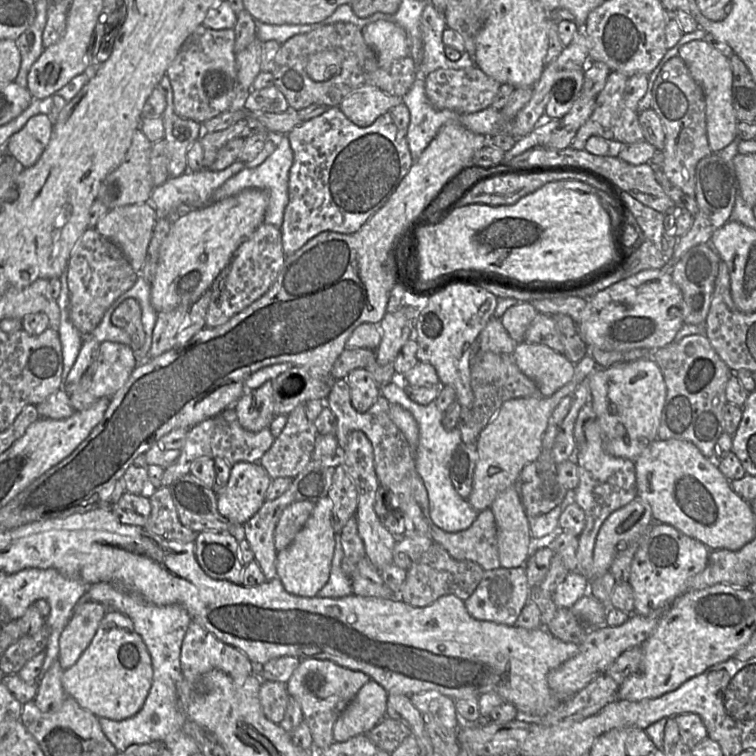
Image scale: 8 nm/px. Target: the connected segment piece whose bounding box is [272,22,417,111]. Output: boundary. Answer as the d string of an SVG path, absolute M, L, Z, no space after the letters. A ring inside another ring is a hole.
M338 22L322 25L307 33L296 34L280 45L273 64L272 75L274 84L284 95L289 108L301 110L311 104L321 104L328 107L339 106L340 102L353 90L363 85L373 85L387 94L402 97L416 80L417 65L414 59L408 55L405 58L394 61L389 68L379 66L374 51L365 43L361 29L352 23ZM323 50L334 50L341 58L341 71L339 74L325 81L312 80L306 71L310 56Z

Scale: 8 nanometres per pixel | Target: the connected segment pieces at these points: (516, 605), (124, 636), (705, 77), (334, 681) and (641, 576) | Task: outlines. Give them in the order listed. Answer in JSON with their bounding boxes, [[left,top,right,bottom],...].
[[465,566,530,626],[62,610,152,721],[678,40,737,153],[288,659,370,750],[629,524,710,616]]

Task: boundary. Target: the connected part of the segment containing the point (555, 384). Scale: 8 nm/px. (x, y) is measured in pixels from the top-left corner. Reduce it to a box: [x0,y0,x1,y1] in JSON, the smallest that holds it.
[512,343,575,397]

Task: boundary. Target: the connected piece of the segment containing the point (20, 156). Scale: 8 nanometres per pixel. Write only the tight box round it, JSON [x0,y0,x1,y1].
[4,115,52,168]

